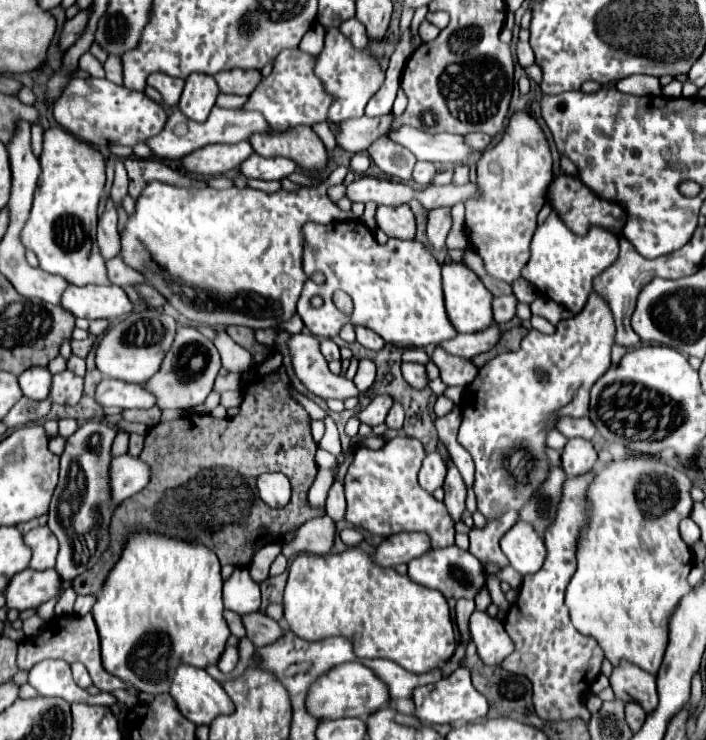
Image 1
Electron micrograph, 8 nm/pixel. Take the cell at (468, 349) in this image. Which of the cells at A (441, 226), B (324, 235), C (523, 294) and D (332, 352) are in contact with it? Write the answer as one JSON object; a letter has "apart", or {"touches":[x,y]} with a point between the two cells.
{"A":"apart","B":{"touches":[449,338]},"C":"apart","D":"apart"}

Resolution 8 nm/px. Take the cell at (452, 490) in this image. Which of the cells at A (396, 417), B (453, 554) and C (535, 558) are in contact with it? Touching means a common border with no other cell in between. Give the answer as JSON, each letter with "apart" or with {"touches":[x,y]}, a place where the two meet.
{"A":"apart","B":"apart","C":"apart"}

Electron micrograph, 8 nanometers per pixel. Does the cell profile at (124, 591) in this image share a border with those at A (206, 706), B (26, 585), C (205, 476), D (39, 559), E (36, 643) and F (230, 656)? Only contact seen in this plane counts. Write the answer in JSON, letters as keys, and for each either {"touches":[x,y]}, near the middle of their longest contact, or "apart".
{"A":{"touches":[177,668]},"B":"apart","C":{"touches":[167,537]},"D":"apart","E":{"touches":[100,654]},"F":{"touches":[221,655]}}

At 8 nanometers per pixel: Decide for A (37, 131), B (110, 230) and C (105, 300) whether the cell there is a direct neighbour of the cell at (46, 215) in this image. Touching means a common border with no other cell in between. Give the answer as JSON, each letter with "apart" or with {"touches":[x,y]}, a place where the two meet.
{"A":{"touches":[43,142]},"B":{"touches":[95,228]},"C":{"touches":[89,283]}}

